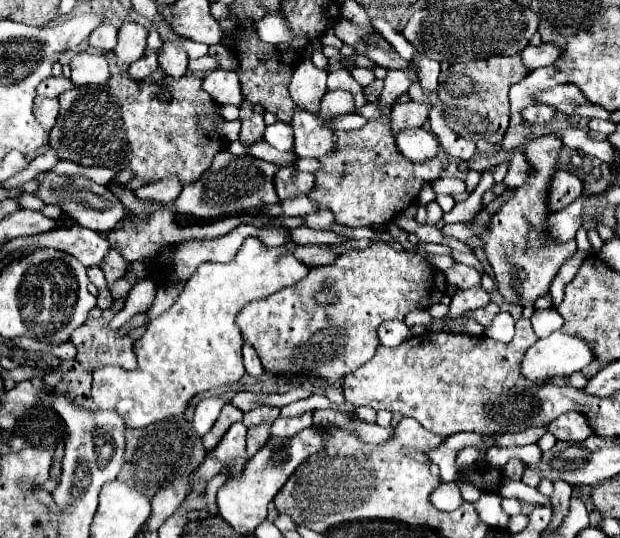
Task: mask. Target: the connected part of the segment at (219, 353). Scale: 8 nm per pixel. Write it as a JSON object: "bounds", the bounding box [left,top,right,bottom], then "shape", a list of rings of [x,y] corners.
{"bounds":[92,238,308,428],"shape":[[[248,238],[232,262],[228,264],[200,264],[200,268],[186,282],[182,294],[174,302],[174,306],[150,320],[144,336],[136,340],[134,352],[140,358],[136,370],[124,370],[120,366],[100,366],[96,368],[92,382],[92,400],[98,408],[108,408],[118,412],[128,428],[144,428],[152,422],[160,422],[168,416],[178,416],[186,410],[192,396],[220,388],[226,384],[234,384],[244,376],[242,364],[242,336],[236,326],[238,312],[250,302],[258,298],[266,298],[294,282],[302,280],[308,274],[308,268],[292,256],[290,244],[280,248],[266,248],[256,238]]]}

